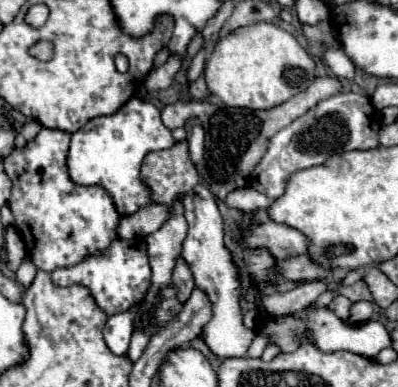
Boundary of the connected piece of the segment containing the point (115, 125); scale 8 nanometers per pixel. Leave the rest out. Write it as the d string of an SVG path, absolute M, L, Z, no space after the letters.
M131 97L115 115L95 117L85 129L71 135L67 169L73 183L99 185L111 193L119 213L129 215L149 203L149 191L139 179L139 169L147 153L175 145L171 129L161 121L161 111L143 99Z

